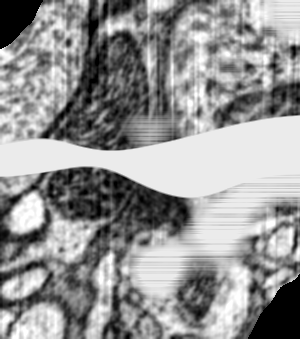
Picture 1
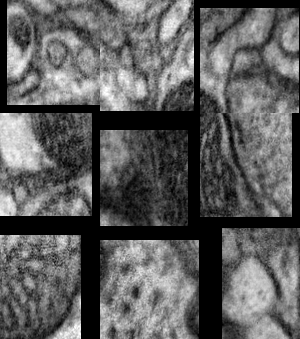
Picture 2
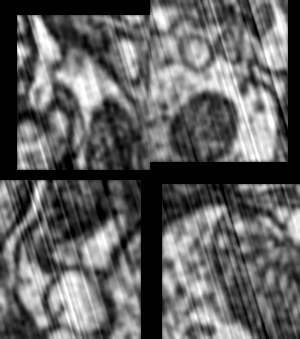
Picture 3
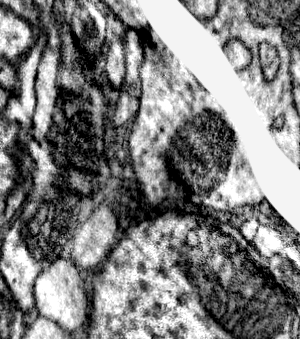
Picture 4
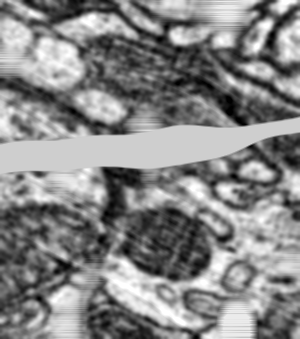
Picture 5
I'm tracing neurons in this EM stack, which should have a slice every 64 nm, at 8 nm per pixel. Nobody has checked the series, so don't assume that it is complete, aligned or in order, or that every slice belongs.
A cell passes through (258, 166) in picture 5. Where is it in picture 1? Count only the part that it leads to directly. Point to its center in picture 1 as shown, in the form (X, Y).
(27, 286)

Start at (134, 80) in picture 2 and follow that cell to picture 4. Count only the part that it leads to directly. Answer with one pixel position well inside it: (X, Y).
(128, 108)

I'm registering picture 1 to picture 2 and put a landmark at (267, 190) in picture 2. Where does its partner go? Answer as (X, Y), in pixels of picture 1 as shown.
(75, 42)

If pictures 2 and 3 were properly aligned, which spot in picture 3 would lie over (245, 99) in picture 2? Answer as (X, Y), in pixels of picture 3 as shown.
(62, 115)

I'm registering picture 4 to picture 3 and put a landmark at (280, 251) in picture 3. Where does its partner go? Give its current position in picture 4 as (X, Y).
(250, 257)

